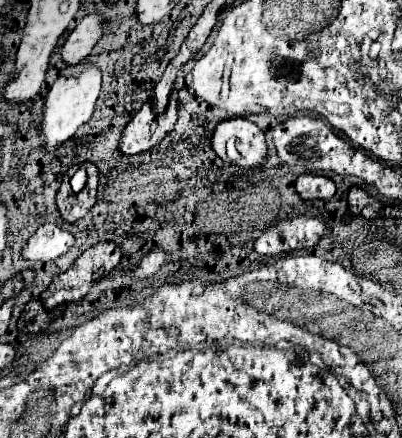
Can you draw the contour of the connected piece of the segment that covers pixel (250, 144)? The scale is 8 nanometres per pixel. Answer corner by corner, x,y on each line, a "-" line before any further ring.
225,119
215,127
211,137
211,147
219,159
229,161
225,153
225,145
231,137
237,139
237,151
241,159
235,163
239,167
253,167
265,159
265,153
267,153
265,133
247,119

